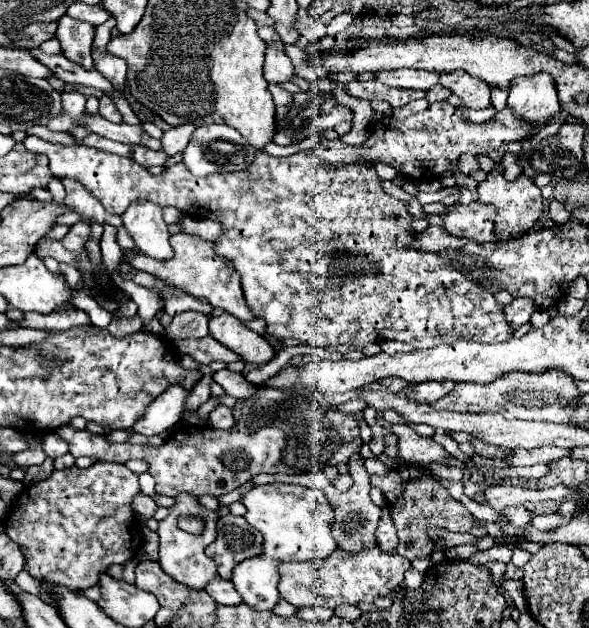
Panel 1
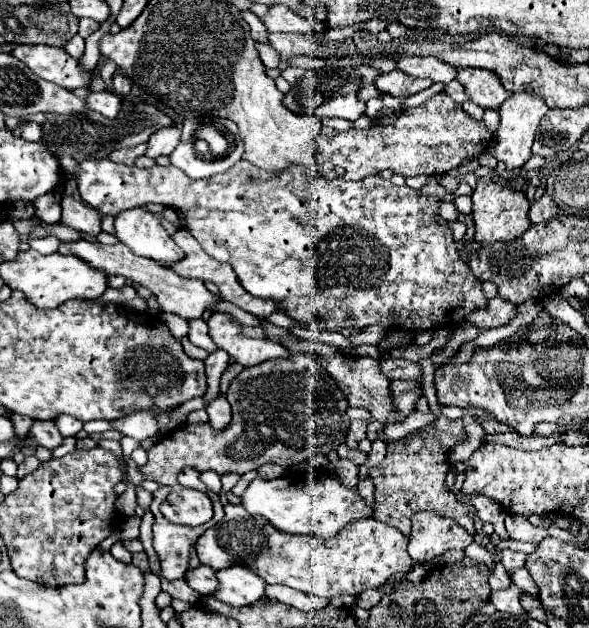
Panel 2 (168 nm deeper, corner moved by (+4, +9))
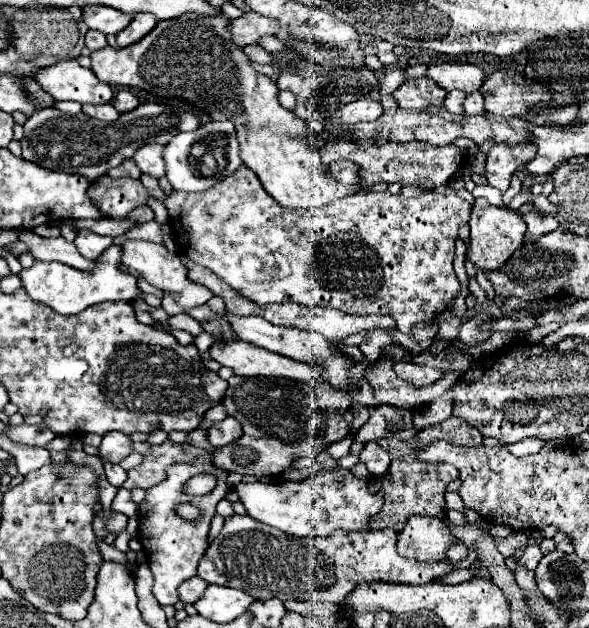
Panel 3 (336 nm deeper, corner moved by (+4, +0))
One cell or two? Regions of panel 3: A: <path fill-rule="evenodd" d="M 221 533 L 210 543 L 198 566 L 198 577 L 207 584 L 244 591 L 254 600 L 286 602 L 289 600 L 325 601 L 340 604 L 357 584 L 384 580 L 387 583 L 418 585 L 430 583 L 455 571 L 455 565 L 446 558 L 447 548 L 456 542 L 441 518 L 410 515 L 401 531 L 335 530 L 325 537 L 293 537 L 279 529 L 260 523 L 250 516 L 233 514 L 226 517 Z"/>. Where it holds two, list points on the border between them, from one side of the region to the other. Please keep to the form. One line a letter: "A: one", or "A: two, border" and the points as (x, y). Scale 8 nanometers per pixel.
A: two, border (398, 532), (395, 545), (398, 554), (421, 561), (445, 558)

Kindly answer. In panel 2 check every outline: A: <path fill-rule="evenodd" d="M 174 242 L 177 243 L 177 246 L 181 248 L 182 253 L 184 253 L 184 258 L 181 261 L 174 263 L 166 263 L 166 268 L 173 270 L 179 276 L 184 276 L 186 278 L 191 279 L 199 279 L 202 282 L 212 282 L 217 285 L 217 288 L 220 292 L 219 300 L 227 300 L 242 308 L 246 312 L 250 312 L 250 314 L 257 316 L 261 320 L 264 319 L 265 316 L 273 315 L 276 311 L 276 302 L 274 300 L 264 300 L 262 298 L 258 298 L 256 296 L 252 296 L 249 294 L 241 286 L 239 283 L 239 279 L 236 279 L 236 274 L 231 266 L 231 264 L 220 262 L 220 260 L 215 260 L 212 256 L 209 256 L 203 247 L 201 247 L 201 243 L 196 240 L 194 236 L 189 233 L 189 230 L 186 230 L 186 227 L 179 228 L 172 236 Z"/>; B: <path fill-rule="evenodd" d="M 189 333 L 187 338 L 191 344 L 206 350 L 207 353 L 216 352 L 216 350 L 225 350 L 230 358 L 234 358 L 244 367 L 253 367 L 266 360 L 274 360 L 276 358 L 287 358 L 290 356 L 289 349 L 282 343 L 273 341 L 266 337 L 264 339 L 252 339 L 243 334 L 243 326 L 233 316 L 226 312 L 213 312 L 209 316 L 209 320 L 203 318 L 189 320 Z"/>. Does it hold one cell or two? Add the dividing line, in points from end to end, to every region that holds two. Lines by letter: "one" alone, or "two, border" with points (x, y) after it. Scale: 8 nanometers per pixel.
A: one
B: two, border (207, 321), (208, 333), (218, 348)

